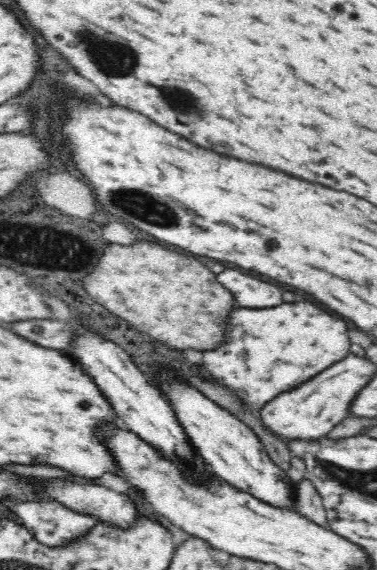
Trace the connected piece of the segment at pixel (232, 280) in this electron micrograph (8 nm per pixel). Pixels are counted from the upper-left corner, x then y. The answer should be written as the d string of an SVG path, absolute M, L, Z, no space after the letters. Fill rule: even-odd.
M227 269L219 275L219 281L233 291L241 307L247 309L263 309L263 307L275 307L281 305L281 289L277 285L271 285L267 281L243 275L237 269Z

